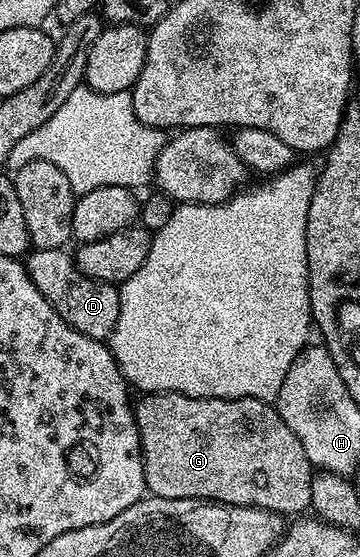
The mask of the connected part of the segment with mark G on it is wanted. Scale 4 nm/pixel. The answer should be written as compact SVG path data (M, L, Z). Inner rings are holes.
M148 392L142 393L138 398L141 399L138 402L136 399L133 416L137 421L139 440L141 441L145 489L152 497L204 498L207 502L220 502L222 506L254 506L282 516L301 516L310 509L311 480L315 470L309 463L299 437L295 436L291 428L280 418L276 405L254 398L192 398L186 394L151 394Z

